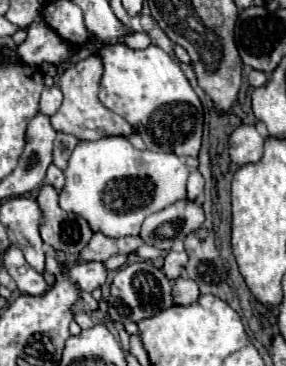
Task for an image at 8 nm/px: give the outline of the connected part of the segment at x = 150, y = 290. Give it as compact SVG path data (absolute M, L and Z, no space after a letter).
M148 261L130 263L128 267L122 267L114 275L114 281L110 287L110 297L108 297L108 313L110 313L112 321L116 321L116 323L134 321L136 323L140 319L154 317L172 305L174 303L170 297L170 281L162 273L162 269L154 267L152 263L148 263Z

